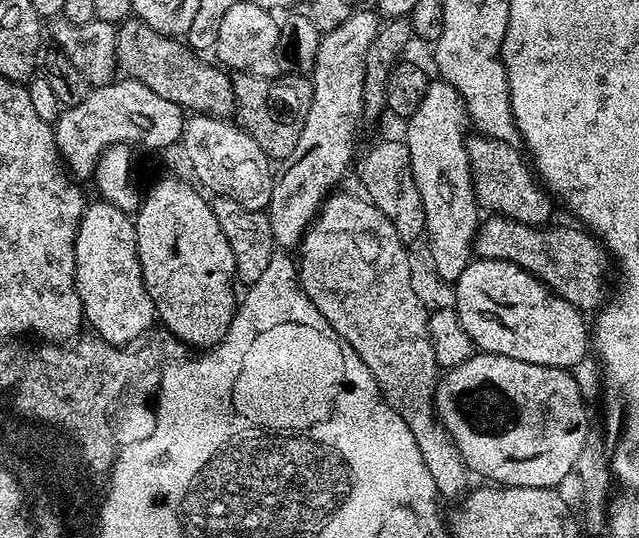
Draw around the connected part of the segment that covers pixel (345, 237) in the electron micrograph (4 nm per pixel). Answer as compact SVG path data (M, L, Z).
M330 193L321 203L321 209L299 243L301 259L298 257L295 262L298 283L311 304L315 304L321 316L331 324L333 331L361 357L363 364L367 364L373 379L381 387L385 401L407 424L411 436L415 436L421 462L427 464L427 472L431 472L438 495L442 499L458 499L466 493L471 474L459 448L435 417L433 394L437 391L439 367L433 342L429 338L429 314L413 287L413 270L409 267L406 243L401 241L399 232L395 232L395 224L387 220L379 207L364 197L337 193Z

